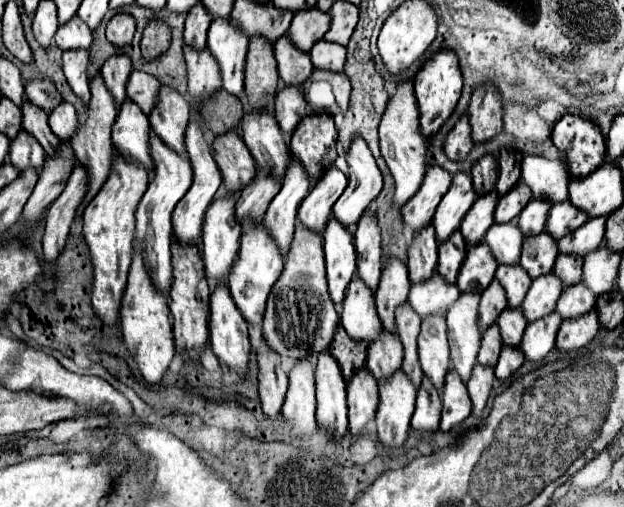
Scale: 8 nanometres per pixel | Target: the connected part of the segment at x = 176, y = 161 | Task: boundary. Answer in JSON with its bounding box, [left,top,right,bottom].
[137,132,193,290]

